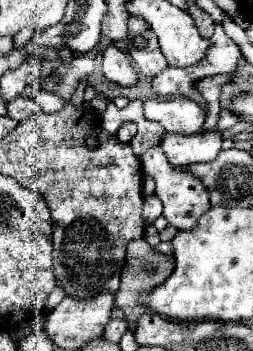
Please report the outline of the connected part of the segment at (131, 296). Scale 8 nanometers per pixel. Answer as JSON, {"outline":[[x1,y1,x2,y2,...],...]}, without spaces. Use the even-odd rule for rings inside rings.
{"outline":[[136,239,128,243,126,265,120,279,120,289,116,293,116,305,120,309,140,307,138,293,148,291,162,281,174,269,174,257,152,251,144,239]]}

